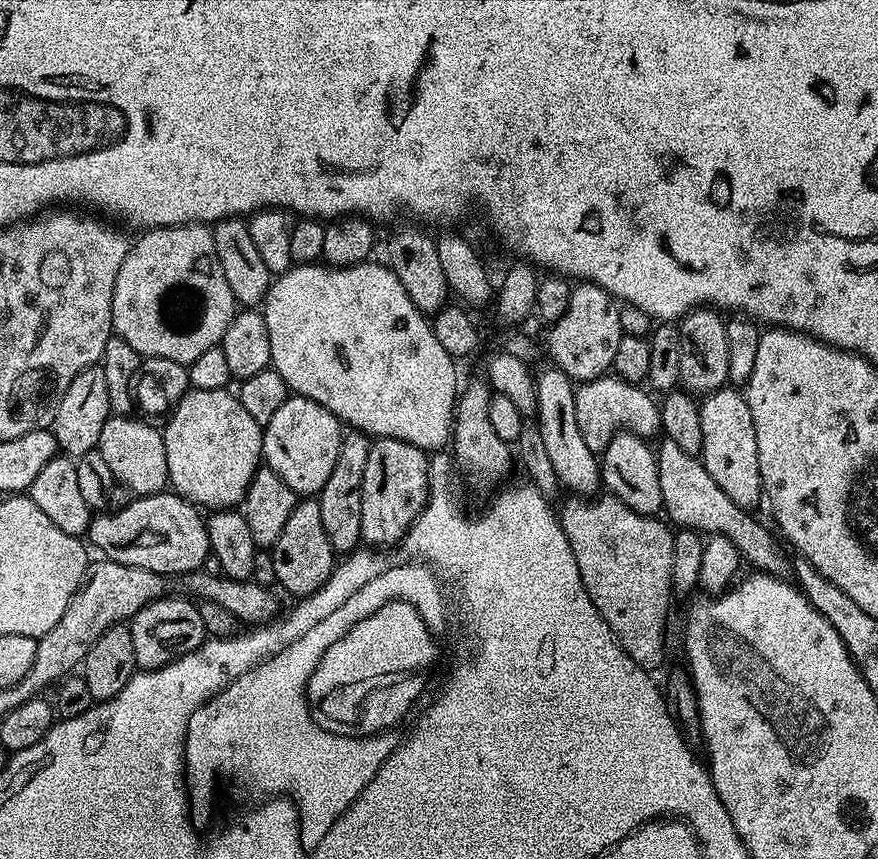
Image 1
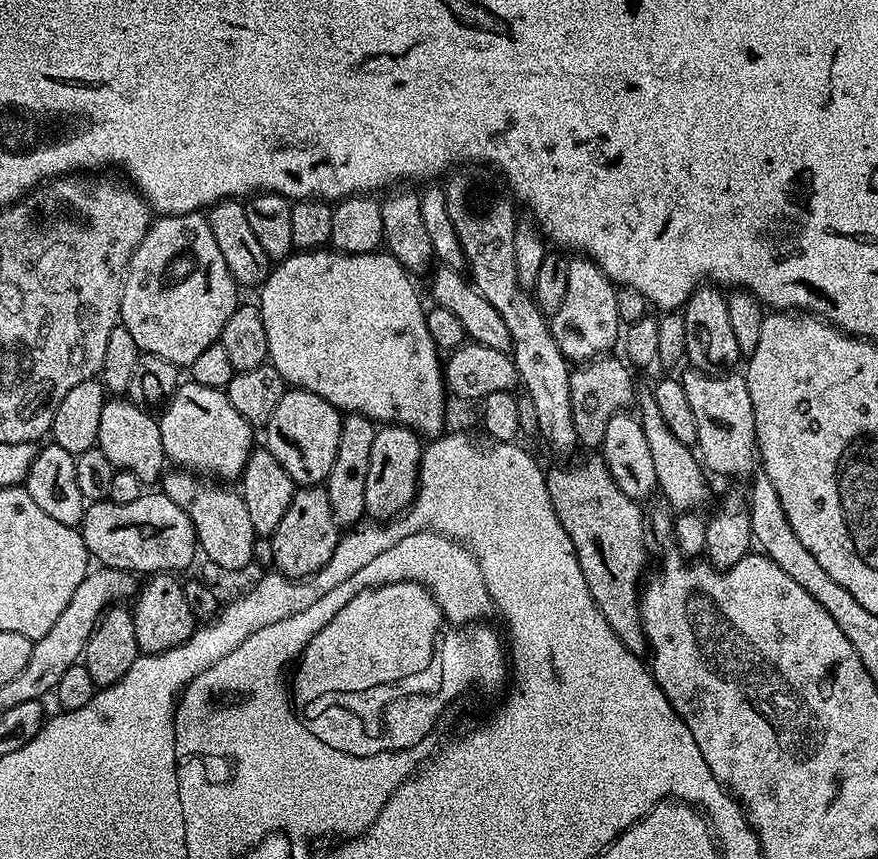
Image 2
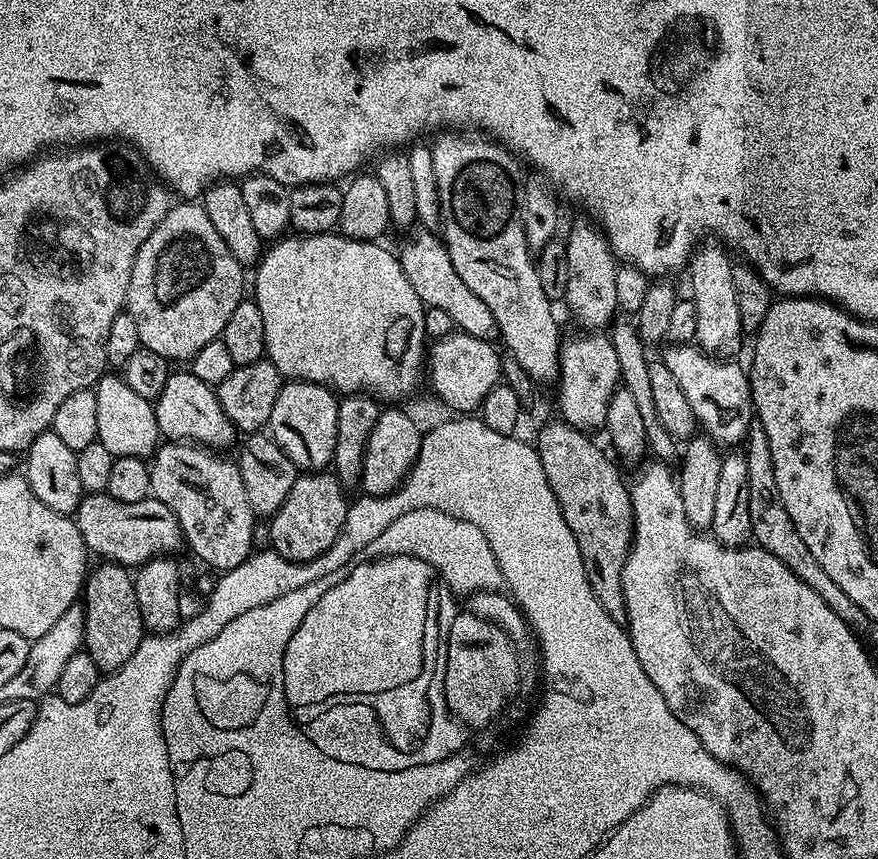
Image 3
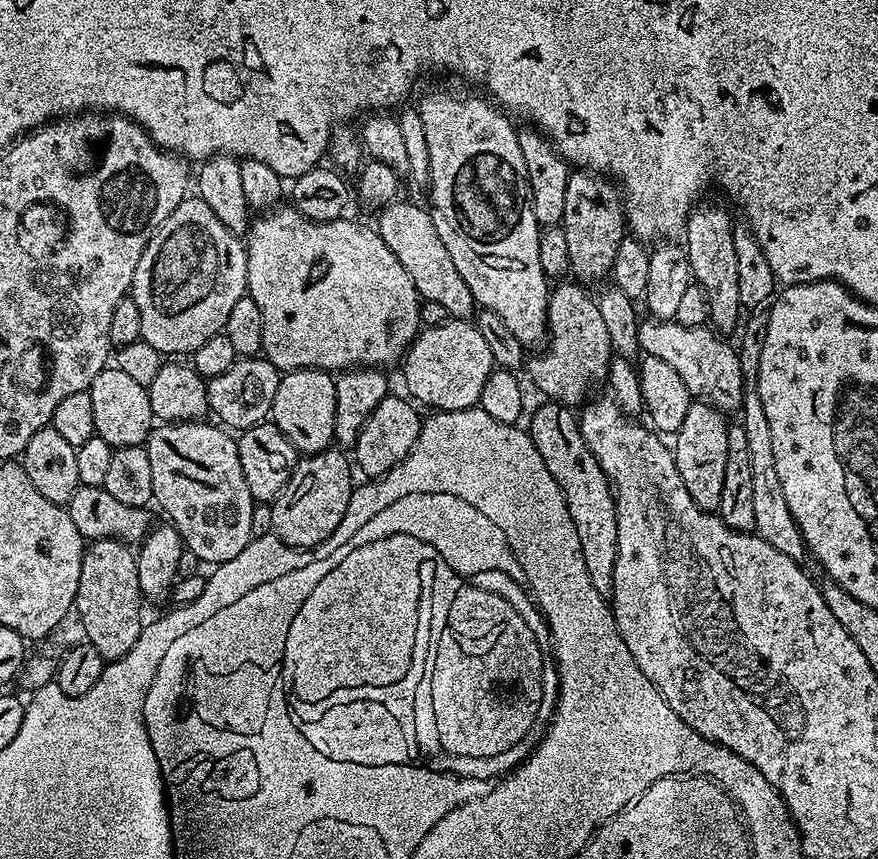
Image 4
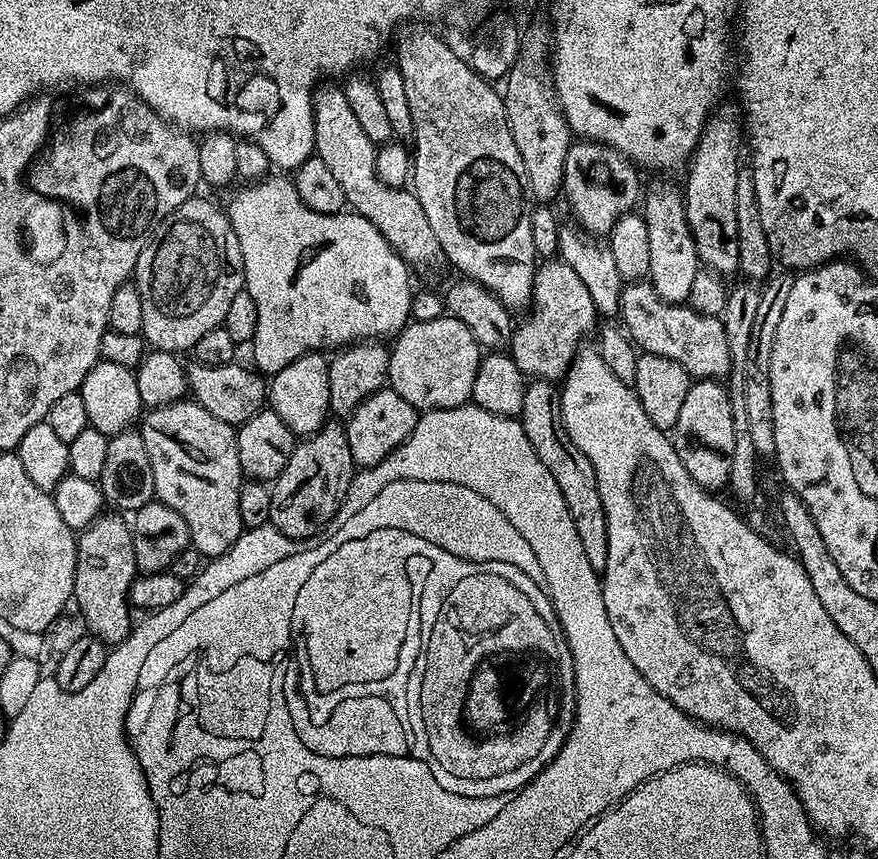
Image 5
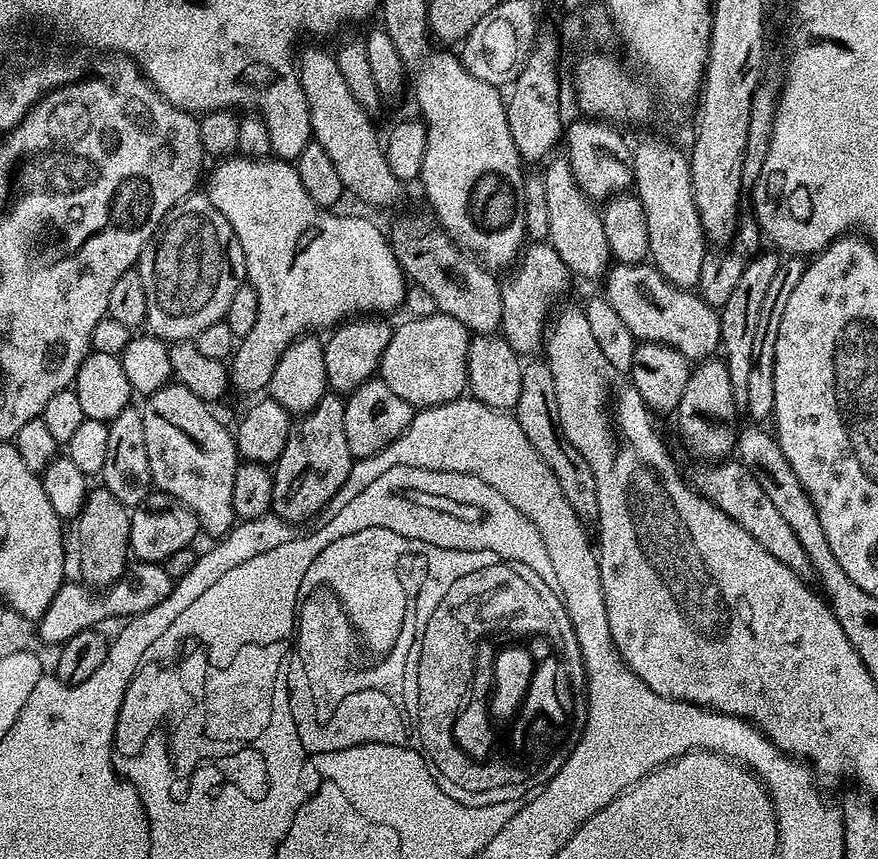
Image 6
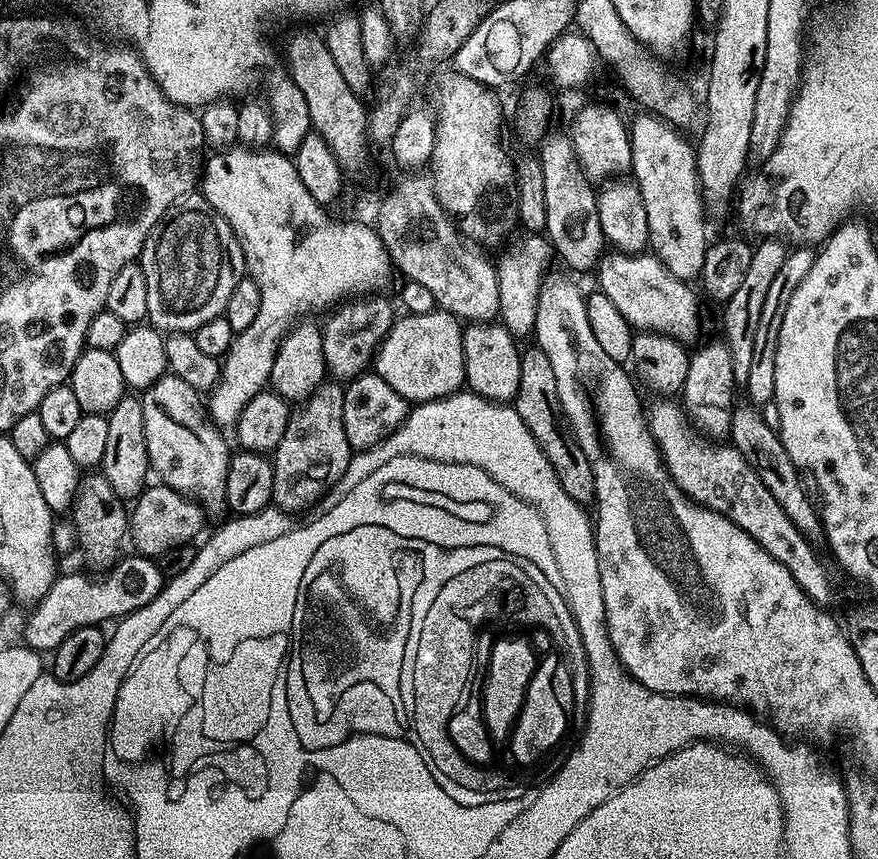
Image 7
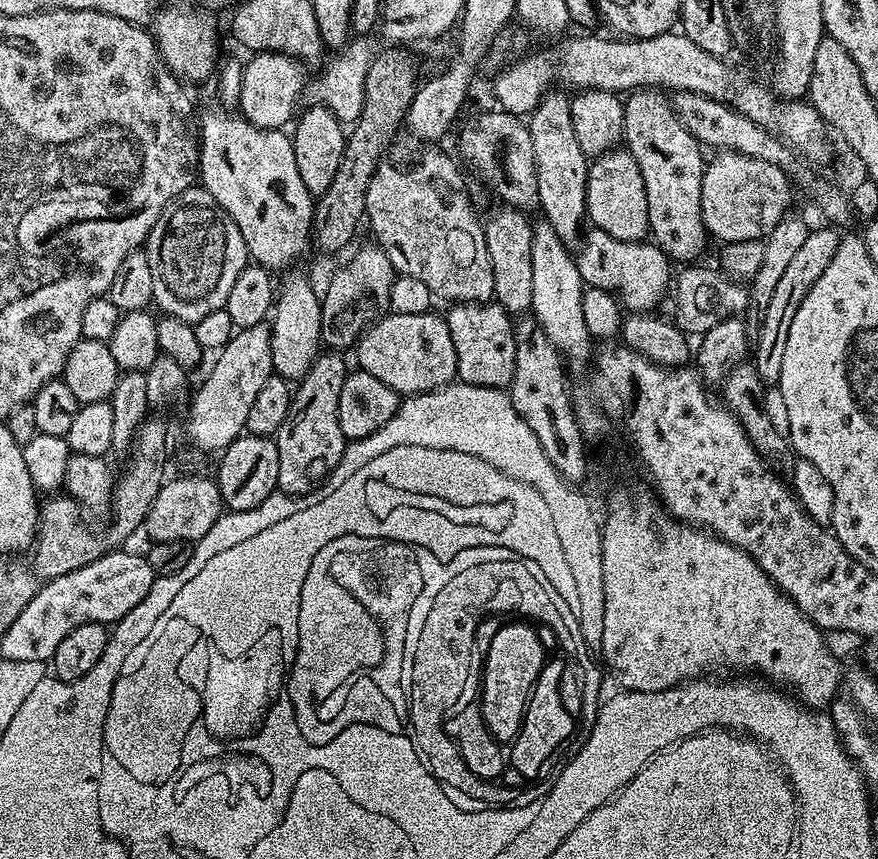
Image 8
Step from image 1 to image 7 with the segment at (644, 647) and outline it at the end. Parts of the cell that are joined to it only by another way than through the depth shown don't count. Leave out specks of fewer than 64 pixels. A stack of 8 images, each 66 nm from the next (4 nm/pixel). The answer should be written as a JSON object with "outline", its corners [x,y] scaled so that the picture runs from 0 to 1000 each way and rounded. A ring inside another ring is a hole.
{"outline":[[[599,404],[592,411],[595,435],[590,440],[590,459],[585,474],[590,487],[599,491],[599,501],[608,505],[608,515],[622,529],[626,542],[631,542],[631,552],[636,552],[636,561],[649,580],[666,589],[673,588],[679,581],[677,570],[677,547],[672,547],[672,533],[663,529],[663,519],[658,519],[647,490],[642,488],[640,468],[636,468],[636,445],[631,440],[631,426],[626,426],[626,417],[616,405]]]}

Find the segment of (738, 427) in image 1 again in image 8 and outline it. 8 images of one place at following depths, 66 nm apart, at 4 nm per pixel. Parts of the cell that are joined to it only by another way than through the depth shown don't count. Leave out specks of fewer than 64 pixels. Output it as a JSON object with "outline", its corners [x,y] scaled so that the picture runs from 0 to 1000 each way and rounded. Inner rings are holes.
{"outline":[[[674,263],[664,271],[658,292],[654,302],[669,334],[698,341],[716,364],[751,360],[747,357],[751,356],[756,339],[760,341],[763,335],[763,304],[747,283],[727,279],[708,282],[704,277],[695,277],[690,268]]]}

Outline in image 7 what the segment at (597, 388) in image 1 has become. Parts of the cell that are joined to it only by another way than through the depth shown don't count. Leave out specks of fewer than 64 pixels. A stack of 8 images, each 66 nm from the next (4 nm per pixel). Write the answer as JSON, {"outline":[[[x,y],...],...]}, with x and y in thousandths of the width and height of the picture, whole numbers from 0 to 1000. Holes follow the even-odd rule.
{"outline":[[[597,272],[593,279],[583,279],[574,289],[574,295],[564,299],[567,324],[568,376],[589,393],[605,388],[610,381],[610,357],[615,341],[617,319],[625,315],[624,306],[631,303],[629,285],[620,272]]]}

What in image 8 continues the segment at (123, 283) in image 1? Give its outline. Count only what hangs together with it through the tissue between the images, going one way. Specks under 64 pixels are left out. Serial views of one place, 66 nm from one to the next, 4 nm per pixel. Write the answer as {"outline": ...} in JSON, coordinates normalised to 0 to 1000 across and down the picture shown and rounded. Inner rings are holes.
{"outline":[[[230,217],[213,219],[206,228],[200,228],[190,237],[171,268],[166,292],[171,300],[171,319],[175,322],[173,348],[177,357],[182,357],[186,367],[211,373],[216,378],[255,356],[262,333],[267,333],[271,319],[276,319],[285,305],[276,268],[271,268],[267,254],[262,254],[262,249],[257,249],[257,244],[253,244],[253,240],[248,240],[245,231]]]}

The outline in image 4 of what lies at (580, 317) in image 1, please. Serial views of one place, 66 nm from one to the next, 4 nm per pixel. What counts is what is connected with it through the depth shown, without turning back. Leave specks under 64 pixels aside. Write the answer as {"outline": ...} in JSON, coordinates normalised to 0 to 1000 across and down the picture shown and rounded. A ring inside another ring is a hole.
{"outline":[[[651,198],[645,212],[645,244],[640,264],[645,272],[645,291],[649,296],[649,321],[662,332],[673,332],[673,326],[683,326],[694,320],[699,310],[699,296],[704,286],[713,278],[713,257],[711,255],[711,234],[705,218],[691,204],[673,198]]]}

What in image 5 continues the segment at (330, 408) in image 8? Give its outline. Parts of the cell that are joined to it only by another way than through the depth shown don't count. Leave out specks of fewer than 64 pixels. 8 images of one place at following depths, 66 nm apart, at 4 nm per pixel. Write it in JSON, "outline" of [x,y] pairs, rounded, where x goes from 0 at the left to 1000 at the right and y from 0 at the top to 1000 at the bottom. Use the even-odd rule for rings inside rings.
{"outline":[[[383,487],[370,489],[356,508],[345,509],[336,518],[325,545],[309,565],[306,603],[310,614],[338,631],[350,630],[346,629],[350,624],[359,625],[383,604],[383,596],[390,589],[407,548],[408,542],[399,529],[395,497]]]}

